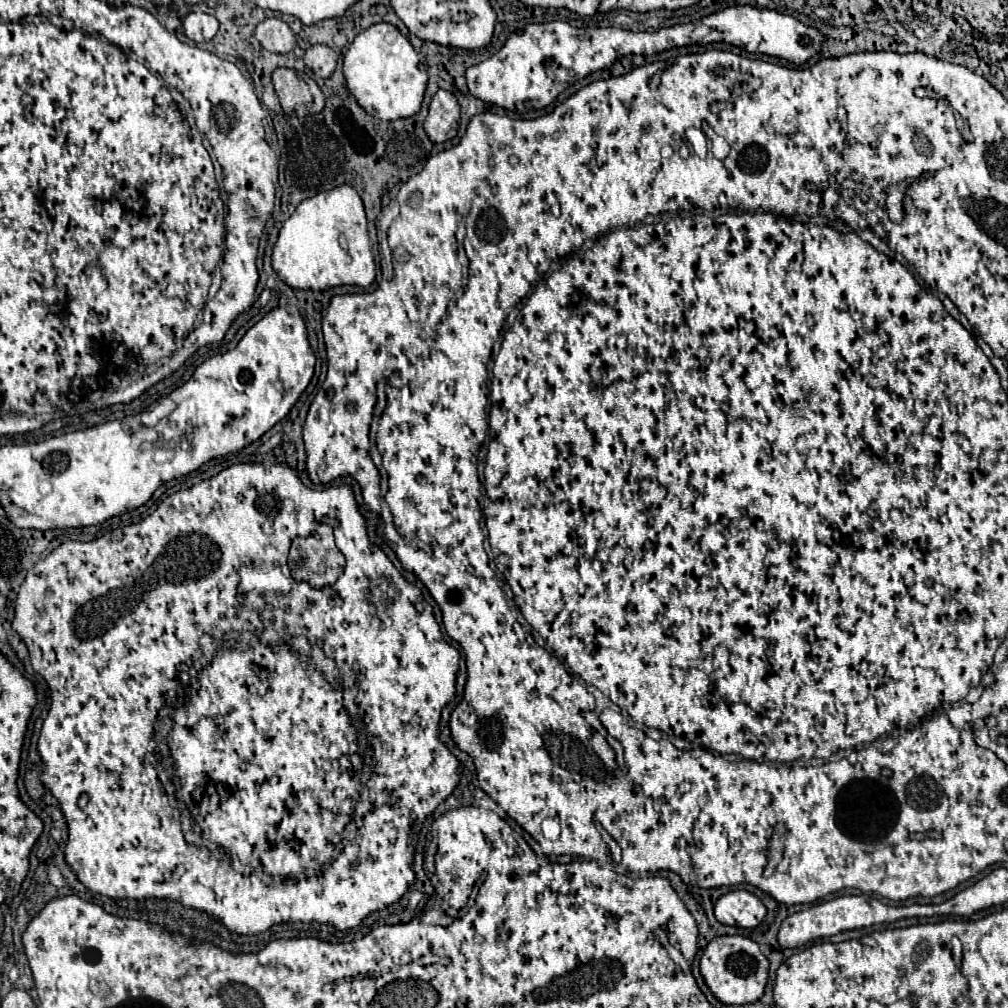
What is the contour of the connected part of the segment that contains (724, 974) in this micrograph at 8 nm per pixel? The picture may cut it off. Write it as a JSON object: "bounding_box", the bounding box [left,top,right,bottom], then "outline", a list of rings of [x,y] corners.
{"bounding_box":[699,935,769,1005],"outline":[[[723,935],[709,941],[701,955],[699,971],[709,987],[709,991],[725,1005],[741,1005],[741,1003],[755,1003],[763,995],[767,983],[769,961],[761,953],[759,945],[741,935]]]}

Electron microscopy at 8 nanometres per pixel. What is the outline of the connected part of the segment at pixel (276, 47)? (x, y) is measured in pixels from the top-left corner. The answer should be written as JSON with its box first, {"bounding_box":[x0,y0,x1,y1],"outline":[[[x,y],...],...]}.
{"bounding_box":[255,17,295,53],"outline":[[[277,17],[261,21],[255,29],[255,37],[271,53],[289,53],[295,47],[295,33]]]}

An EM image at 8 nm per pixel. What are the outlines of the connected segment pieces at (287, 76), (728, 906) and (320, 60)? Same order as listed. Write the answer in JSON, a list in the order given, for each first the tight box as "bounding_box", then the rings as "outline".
[{"bounding_box":[273,67,325,115],"outline":[[[281,67],[273,71],[273,85],[283,111],[289,115],[315,115],[325,107],[323,91],[307,73]]]},{"bounding_box":[713,889,767,929],"outline":[[[737,889],[721,895],[719,901],[715,903],[713,913],[715,919],[723,925],[753,929],[763,921],[767,909],[753,893],[745,889]]]},{"bounding_box":[305,45,337,77],"outline":[[[313,45],[305,53],[305,65],[317,77],[331,77],[337,65],[337,53],[327,45]]]}]

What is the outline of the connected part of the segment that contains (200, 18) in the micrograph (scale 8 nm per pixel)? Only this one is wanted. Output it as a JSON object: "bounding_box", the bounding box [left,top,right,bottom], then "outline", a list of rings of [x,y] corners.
{"bounding_box":[183,11,219,43],"outline":[[[195,11],[183,19],[183,29],[191,41],[201,43],[201,41],[211,41],[215,37],[219,23],[213,15],[207,15],[203,11]]]}

